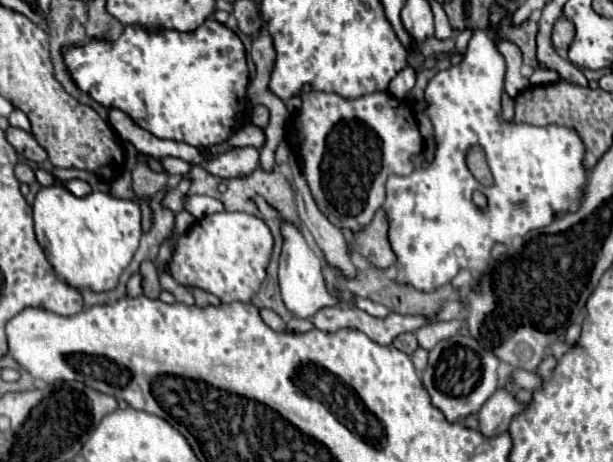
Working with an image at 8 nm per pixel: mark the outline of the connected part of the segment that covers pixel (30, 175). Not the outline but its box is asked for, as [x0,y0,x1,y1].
[16,163,36,185]

